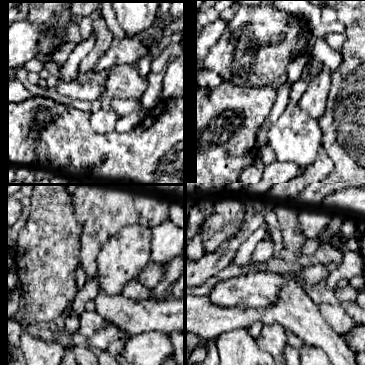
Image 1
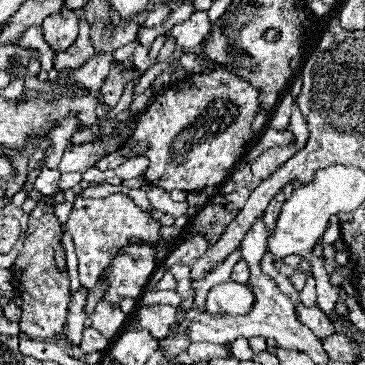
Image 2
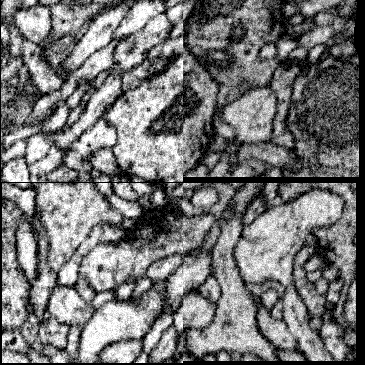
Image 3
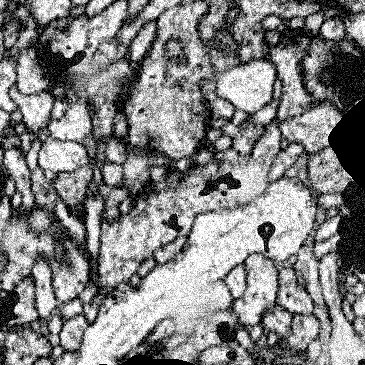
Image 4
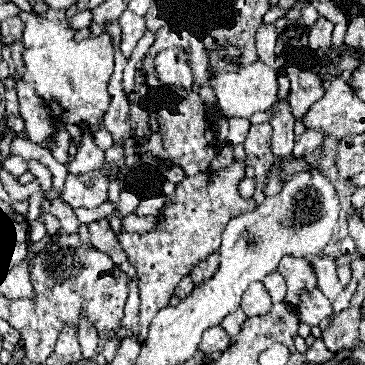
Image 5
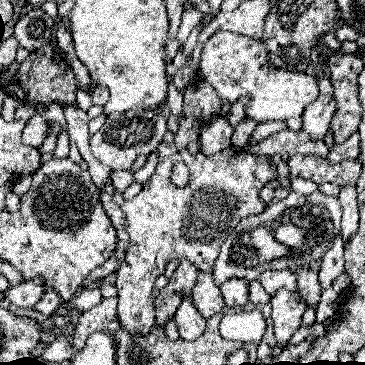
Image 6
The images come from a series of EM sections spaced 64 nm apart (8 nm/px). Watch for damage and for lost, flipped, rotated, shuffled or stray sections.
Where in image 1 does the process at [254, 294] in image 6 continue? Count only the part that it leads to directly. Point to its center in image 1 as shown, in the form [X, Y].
[265, 249]

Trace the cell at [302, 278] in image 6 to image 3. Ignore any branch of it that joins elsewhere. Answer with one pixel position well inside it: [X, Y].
[277, 331]

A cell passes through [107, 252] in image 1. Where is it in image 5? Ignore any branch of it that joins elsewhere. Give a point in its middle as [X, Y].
[187, 231]

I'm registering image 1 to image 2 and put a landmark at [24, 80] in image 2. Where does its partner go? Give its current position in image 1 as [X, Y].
[24, 89]

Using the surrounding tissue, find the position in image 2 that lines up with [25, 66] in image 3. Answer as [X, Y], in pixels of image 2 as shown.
[51, 76]

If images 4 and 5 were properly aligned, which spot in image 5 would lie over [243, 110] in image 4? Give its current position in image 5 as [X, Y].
[253, 113]

